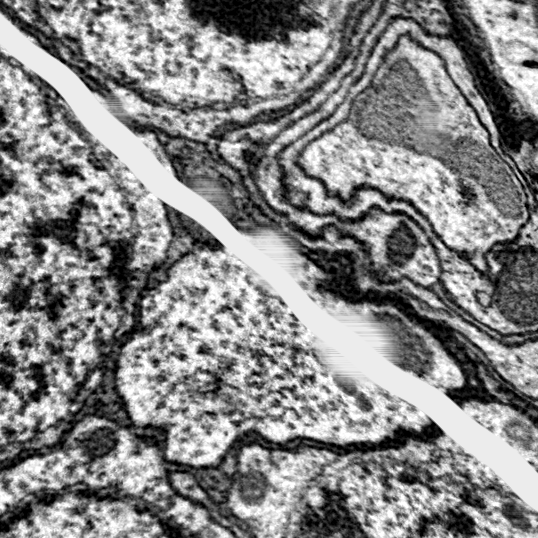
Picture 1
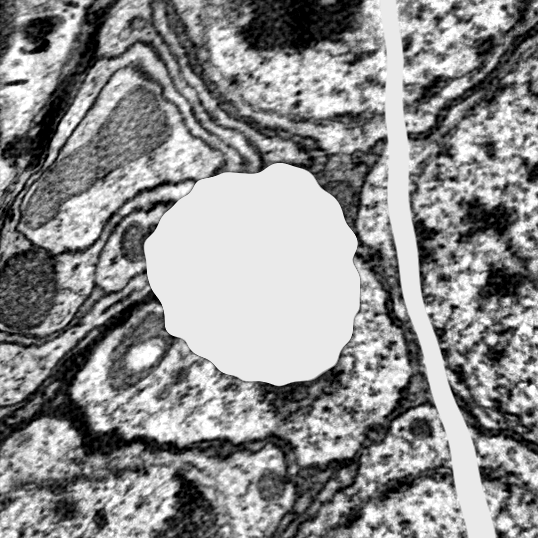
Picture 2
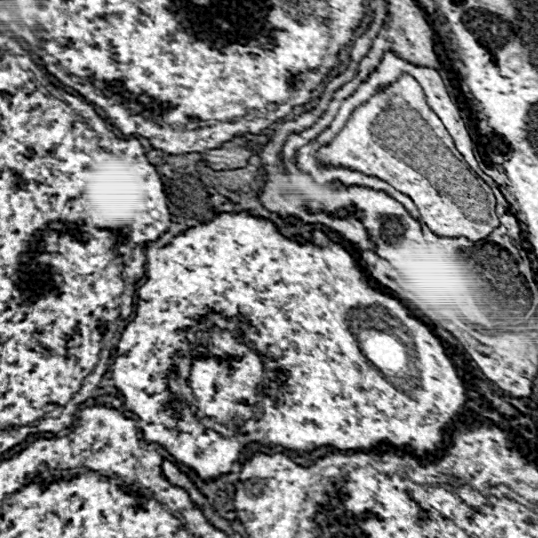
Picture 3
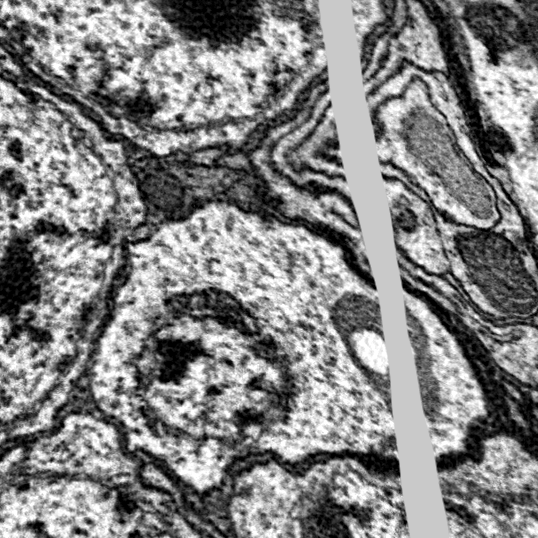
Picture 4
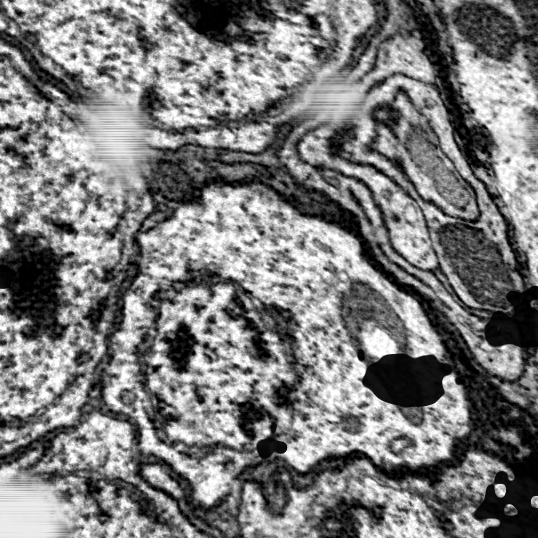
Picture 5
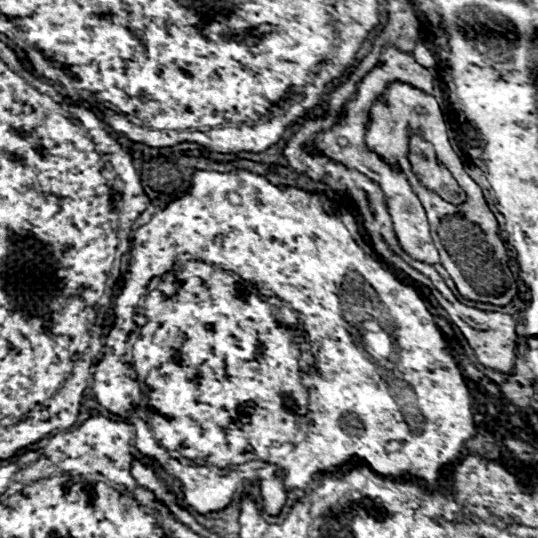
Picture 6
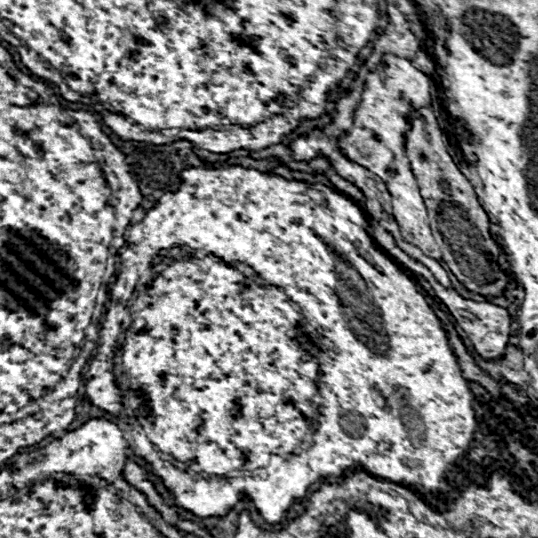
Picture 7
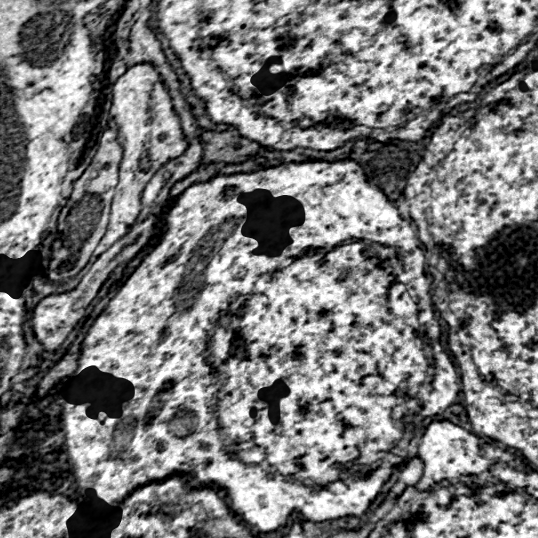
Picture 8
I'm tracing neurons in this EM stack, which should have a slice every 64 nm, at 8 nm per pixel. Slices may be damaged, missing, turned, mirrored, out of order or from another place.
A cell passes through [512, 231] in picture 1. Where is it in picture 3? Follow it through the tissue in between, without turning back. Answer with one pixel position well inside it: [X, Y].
[393, 136]

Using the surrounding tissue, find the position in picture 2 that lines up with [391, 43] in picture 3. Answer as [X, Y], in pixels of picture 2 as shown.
[140, 44]

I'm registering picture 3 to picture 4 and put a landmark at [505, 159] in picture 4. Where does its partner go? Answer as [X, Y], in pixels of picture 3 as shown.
[496, 160]

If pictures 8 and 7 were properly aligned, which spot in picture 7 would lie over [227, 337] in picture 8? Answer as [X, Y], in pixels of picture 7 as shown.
[310, 337]

